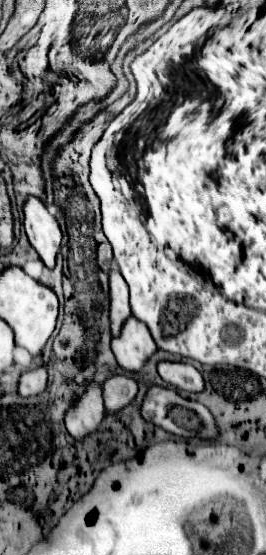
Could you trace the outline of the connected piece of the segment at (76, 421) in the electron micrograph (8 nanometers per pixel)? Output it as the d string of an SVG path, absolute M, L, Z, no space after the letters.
M89 386L87 392L73 402L71 410L65 416L65 426L75 440L83 440L85 436L99 430L105 420L105 408L101 400L101 388Z

